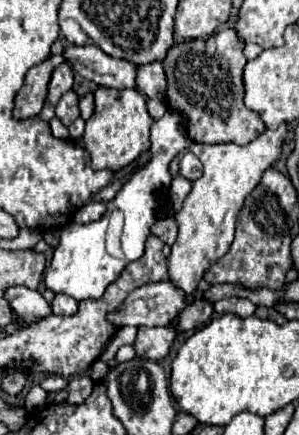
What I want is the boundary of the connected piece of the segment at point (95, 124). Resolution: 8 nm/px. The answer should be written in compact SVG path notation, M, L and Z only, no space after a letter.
M98 87L94 91L94 113L86 121L82 135L84 147L92 157L92 169L120 171L150 149L150 127L154 119L146 111L146 101L136 89L108 89Z

